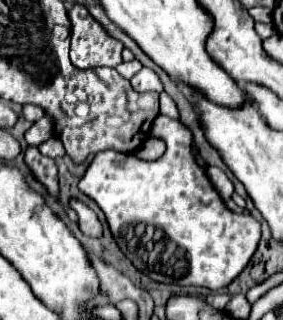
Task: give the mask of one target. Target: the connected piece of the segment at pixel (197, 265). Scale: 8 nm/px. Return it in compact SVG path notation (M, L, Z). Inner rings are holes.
M163 114L157 116L153 123L150 131L151 135L156 135L158 138L165 140L166 144L165 154L163 154L159 160L147 162L145 160L139 160L135 154L125 154L125 152L117 152L117 150L103 150L103 152L97 152L95 158L91 160L87 172L85 172L83 178L79 180L79 190L81 190L83 194L87 194L91 200L95 200L97 206L105 212L107 224L109 224L109 228L111 228L111 234L113 234L113 238L115 238L117 246L121 248L121 252L133 262L133 266L135 266L137 270L141 270L143 274L147 274L147 276L153 278L155 282L163 282L163 284L179 284L179 286L203 286L203 288L209 288L209 290L221 290L221 288L227 288L229 282L241 274L241 270L247 266L247 262L251 260L253 252L257 250L257 244L259 244L259 238L261 238L261 224L259 224L249 212L241 212L241 214L237 214L237 212L231 212L231 210L225 206L223 198L219 196L219 192L213 188L209 176L205 174L205 168L201 168L201 166L195 162L195 156L193 156L193 150L191 150L193 136L191 136L191 132L189 132L187 126L183 126L183 124L177 122L177 120L167 118L167 116L163 116ZM157 122L163 122L163 124L167 122L167 134L165 134L165 126L161 126L161 124L157 124Z

